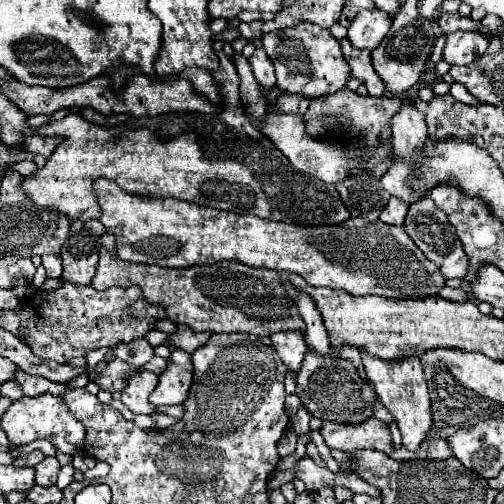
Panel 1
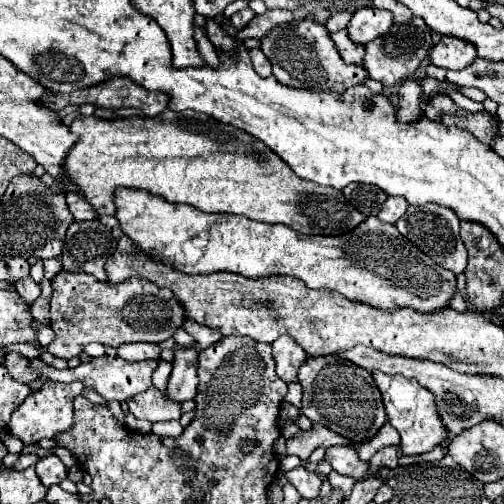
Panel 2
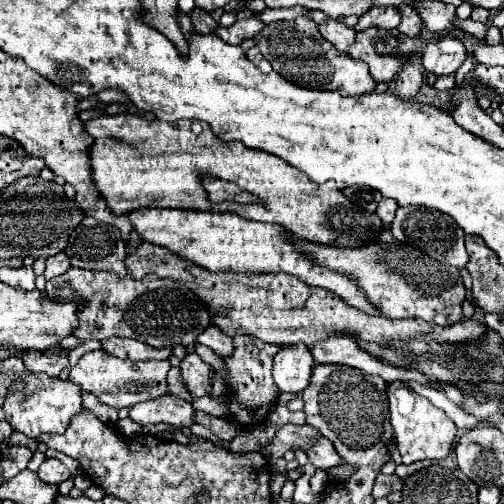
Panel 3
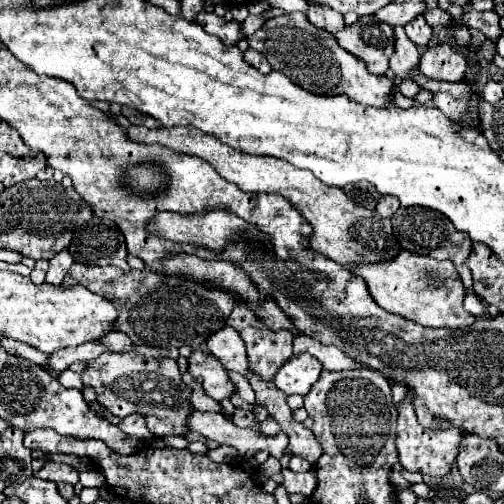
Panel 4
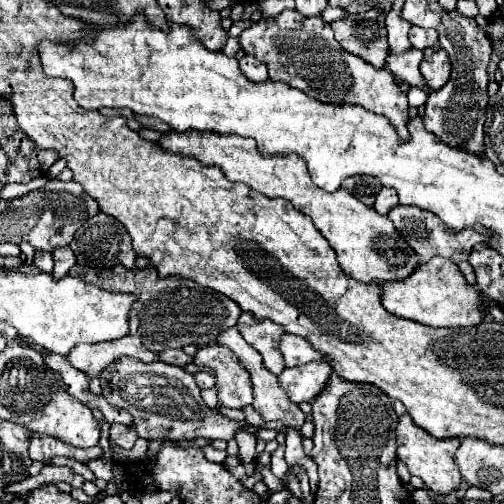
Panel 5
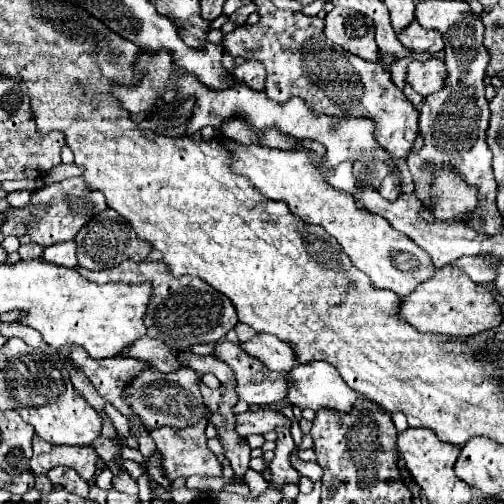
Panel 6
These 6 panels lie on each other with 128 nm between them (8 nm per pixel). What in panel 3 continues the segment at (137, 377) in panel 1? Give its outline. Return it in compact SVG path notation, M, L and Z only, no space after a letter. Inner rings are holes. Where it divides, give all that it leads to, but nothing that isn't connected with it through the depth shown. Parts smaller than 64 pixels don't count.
M162 396L158 400L140 402L134 408L130 408L132 422L140 426L148 426L154 422L168 422L178 428L190 428L194 422L196 410L190 402L178 398L178 396Z

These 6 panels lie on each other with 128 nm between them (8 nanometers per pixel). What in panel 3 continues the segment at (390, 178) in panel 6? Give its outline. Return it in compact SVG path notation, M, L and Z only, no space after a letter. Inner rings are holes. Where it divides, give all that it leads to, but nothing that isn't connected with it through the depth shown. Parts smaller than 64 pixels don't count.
M384 198L380 204L378 204L378 210L376 210L376 214L386 222L386 224L390 224L392 220L394 220L394 212L398 210L398 204L394 202L394 200L388 200L388 198Z

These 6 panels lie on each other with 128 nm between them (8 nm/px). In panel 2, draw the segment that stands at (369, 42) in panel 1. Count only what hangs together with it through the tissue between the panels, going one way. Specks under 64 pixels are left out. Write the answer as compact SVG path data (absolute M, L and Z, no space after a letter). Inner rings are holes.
M360 8L354 12L350 24L348 24L348 34L354 42L366 44L384 32L388 32L392 26L392 12L380 10L380 8Z

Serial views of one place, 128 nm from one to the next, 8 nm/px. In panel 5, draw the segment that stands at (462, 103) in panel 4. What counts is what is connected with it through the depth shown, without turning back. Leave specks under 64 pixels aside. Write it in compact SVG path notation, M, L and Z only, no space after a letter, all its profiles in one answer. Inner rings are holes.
M412 48L404 54L388 52L388 58L386 58L386 66L396 76L396 80L408 82L410 86L418 86L418 88L430 92L430 88L426 86L424 78L420 76L420 70L418 70L420 62L422 62L422 52L416 48Z

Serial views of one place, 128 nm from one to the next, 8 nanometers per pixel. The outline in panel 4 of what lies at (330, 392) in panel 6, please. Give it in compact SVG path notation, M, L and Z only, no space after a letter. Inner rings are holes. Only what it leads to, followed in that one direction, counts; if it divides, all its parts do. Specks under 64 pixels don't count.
M300 354L290 358L278 370L278 374L274 376L274 384L288 396L290 394L306 396L312 384L320 378L320 372L322 372L322 364L316 358L308 354Z

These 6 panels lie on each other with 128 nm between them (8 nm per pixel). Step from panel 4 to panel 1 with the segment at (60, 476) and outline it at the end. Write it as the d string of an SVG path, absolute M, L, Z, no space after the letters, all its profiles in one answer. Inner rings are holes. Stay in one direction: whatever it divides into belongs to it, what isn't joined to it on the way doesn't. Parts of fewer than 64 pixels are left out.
M54 456L44 458L36 466L36 484L38 486L52 486L52 484L56 484L58 472L60 472L60 462Z

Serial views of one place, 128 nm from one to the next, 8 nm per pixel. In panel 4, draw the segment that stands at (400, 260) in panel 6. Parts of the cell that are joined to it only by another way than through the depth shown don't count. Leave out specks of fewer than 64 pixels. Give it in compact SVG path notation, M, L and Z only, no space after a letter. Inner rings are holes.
M130 126L126 132L128 136L140 136L144 144L162 144L172 146L174 152L190 154L206 160L222 178L228 182L234 182L244 192L276 192L282 194L292 202L292 206L312 224L314 232L310 238L310 246L332 258L334 262L342 266L350 264L362 264L362 262L384 262L394 260L402 246L396 240L392 232L390 220L384 220L376 210L368 210L356 202L352 202L340 188L330 188L316 180L312 172L292 168L292 164L284 160L276 160L272 156L252 156L234 148L228 148L228 144L220 144L214 136L208 136L206 132L200 132L198 128L158 128L148 130L144 126Z

